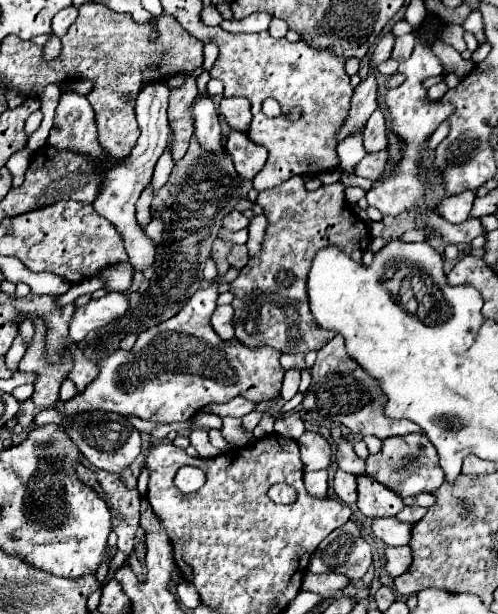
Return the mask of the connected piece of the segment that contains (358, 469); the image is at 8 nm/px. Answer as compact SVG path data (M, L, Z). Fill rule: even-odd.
M334 427L334 429L332 429L332 439L338 441L338 451L336 451L338 467L340 467L342 471L352 473L352 475L366 475L366 461L360 459L360 457L352 451L352 445L340 435L340 427Z

